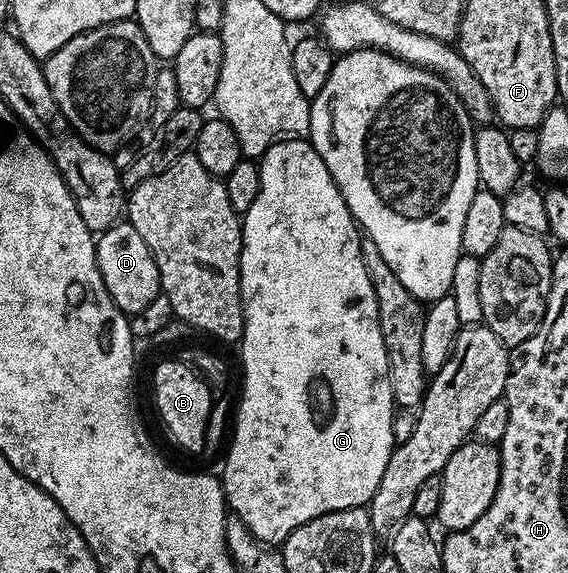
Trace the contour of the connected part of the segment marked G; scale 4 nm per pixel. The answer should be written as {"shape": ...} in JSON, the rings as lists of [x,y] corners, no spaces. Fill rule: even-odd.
{"shape":[[[307,139],[274,141],[263,153],[258,166],[261,191],[257,191],[253,207],[249,207],[249,211],[241,217],[243,250],[239,260],[239,286],[243,296],[243,398],[239,401],[239,414],[235,417],[235,438],[231,441],[227,462],[223,465],[221,484],[226,508],[239,517],[245,527],[249,527],[255,540],[268,547],[279,547],[294,529],[301,527],[301,523],[309,523],[309,519],[317,519],[321,515],[342,509],[358,509],[371,502],[377,491],[377,483],[381,483],[381,475],[385,475],[389,455],[396,446],[393,439],[393,419],[397,406],[389,383],[389,363],[385,339],[379,326],[377,299],[373,283],[369,283],[363,252],[359,246],[361,230],[351,216],[337,183],[333,183],[329,167],[325,167],[321,155],[317,155]]]}

